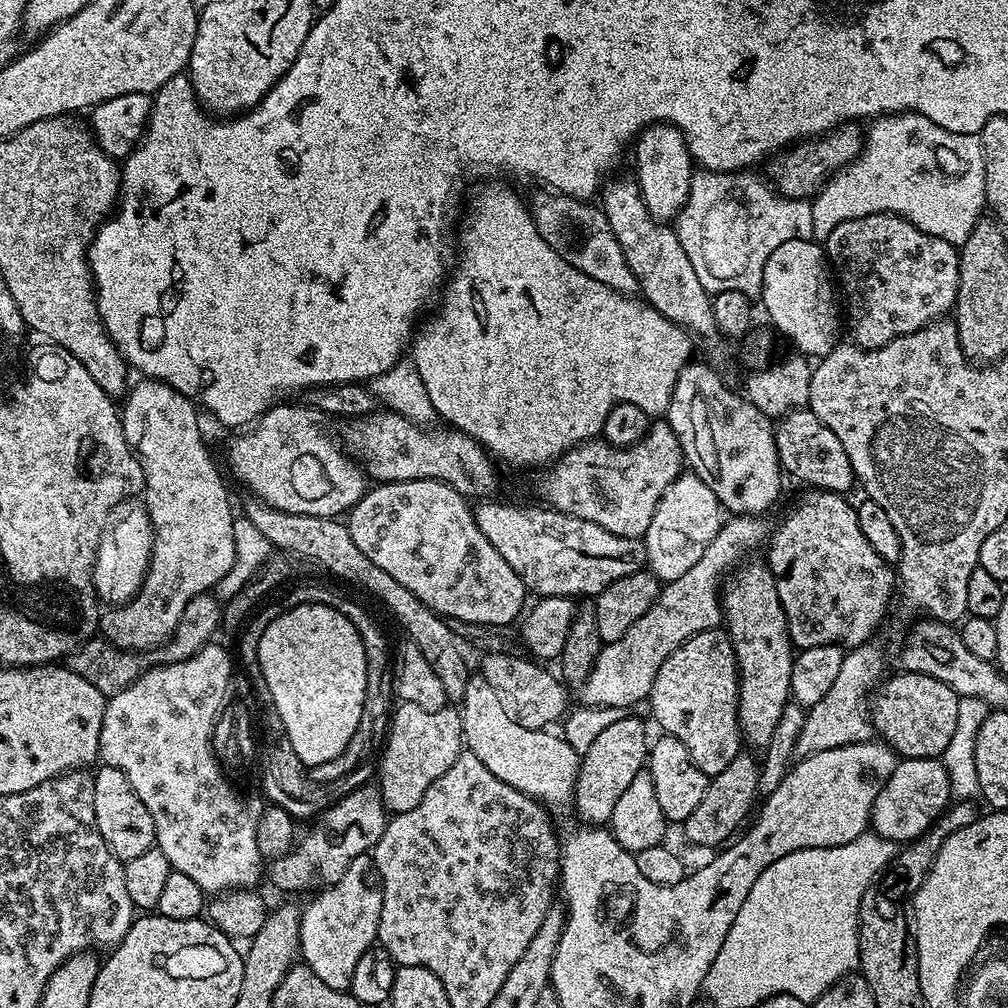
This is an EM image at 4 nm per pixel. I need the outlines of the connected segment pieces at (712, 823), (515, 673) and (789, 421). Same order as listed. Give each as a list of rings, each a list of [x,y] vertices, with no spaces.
[[[747,754],[736,756],[734,762],[730,762],[730,766],[722,770],[722,774],[709,779],[706,794],[702,794],[702,802],[698,802],[698,807],[694,810],[694,814],[690,814],[690,818],[682,821],[685,838],[692,844],[701,844],[704,848],[713,847],[712,849],[731,841],[741,831],[740,823],[744,819],[745,821],[749,819],[748,811],[751,810],[752,803],[753,808],[757,803],[759,777],[760,764],[757,757],[755,760]]]
[[[489,652],[484,658],[485,660],[481,662],[480,668],[478,668],[479,675],[483,676],[494,691],[500,693],[509,709],[515,710],[517,713],[519,713],[518,711],[524,712],[522,723],[528,728],[547,729],[552,726],[556,719],[559,721],[565,715],[566,709],[569,707],[564,694],[565,685],[559,679],[556,681],[544,669],[547,667],[543,663],[524,654],[512,656],[506,653]]]
[[[797,410],[779,417],[776,429],[776,449],[781,469],[788,472],[796,480],[808,484],[809,489],[821,492],[839,492],[848,494],[852,484],[857,483],[854,470],[850,466],[850,458],[842,442],[838,442],[838,434],[823,424],[811,410]]]

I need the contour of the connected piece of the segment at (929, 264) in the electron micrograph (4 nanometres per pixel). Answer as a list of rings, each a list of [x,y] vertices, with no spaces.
[[[879,212],[842,222],[834,226],[834,230],[828,235],[826,255],[831,271],[838,281],[843,303],[844,300],[848,303],[847,335],[849,332],[852,335],[849,336],[851,343],[860,348],[886,346],[886,342],[924,328],[953,311],[958,294],[960,265],[957,245],[918,230],[918,226],[911,224],[904,216]]]

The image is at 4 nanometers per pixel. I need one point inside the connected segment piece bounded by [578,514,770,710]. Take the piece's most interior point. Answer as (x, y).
(623, 673)

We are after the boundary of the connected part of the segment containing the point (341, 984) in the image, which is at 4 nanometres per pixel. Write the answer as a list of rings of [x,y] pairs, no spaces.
[[[371,855],[354,858],[354,862],[350,862],[338,882],[321,887],[315,893],[317,896],[308,905],[303,905],[300,914],[299,955],[303,963],[308,964],[310,970],[314,970],[314,974],[318,974],[322,982],[326,982],[326,986],[330,986],[330,990],[349,991],[354,978],[354,966],[358,966],[358,958],[362,958],[362,954],[366,954],[366,950],[377,943],[378,922],[382,914],[382,892],[373,881],[372,884],[368,881],[368,871],[371,873],[373,868],[374,860]]]

